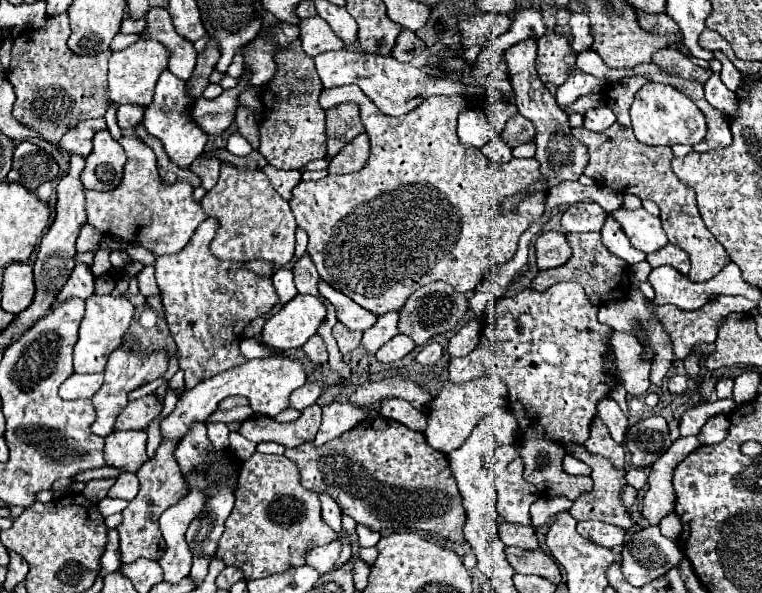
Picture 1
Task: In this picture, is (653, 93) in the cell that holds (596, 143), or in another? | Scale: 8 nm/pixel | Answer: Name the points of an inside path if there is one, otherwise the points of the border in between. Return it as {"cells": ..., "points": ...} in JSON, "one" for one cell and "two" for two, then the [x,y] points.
{"cells":"two","points":[[652,81],[641,86],[641,89],[635,94],[630,107],[632,127],[639,142],[647,146],[671,147]]}

